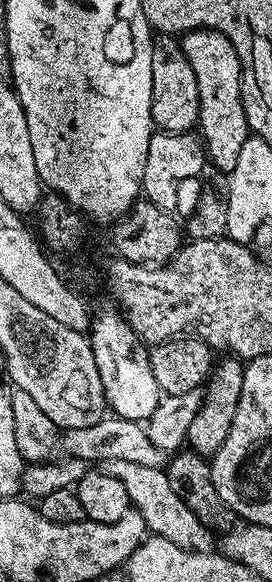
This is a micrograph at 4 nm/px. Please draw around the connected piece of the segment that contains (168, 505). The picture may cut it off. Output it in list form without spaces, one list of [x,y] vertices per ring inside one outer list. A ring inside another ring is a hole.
[[[113,461],[106,464],[105,469],[113,477],[117,477],[117,481],[121,481],[121,485],[125,485],[131,498],[132,508],[139,511],[141,517],[145,517],[145,525],[151,535],[165,537],[169,541],[173,541],[173,545],[181,545],[181,549],[186,551],[210,552],[212,550],[212,528],[206,527],[199,520],[193,513],[193,509],[189,509],[189,505],[183,500],[182,495],[173,493],[173,485],[169,485],[169,477],[163,467],[133,465],[131,461]]]

